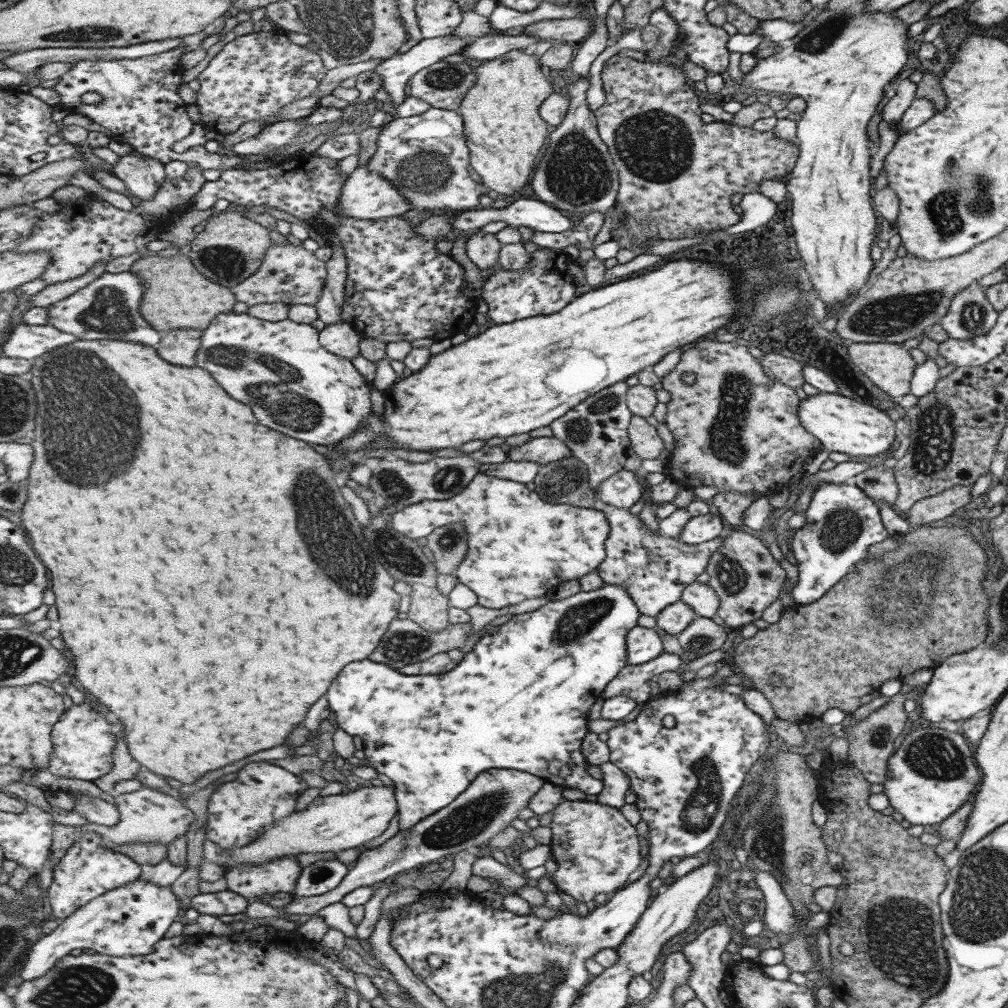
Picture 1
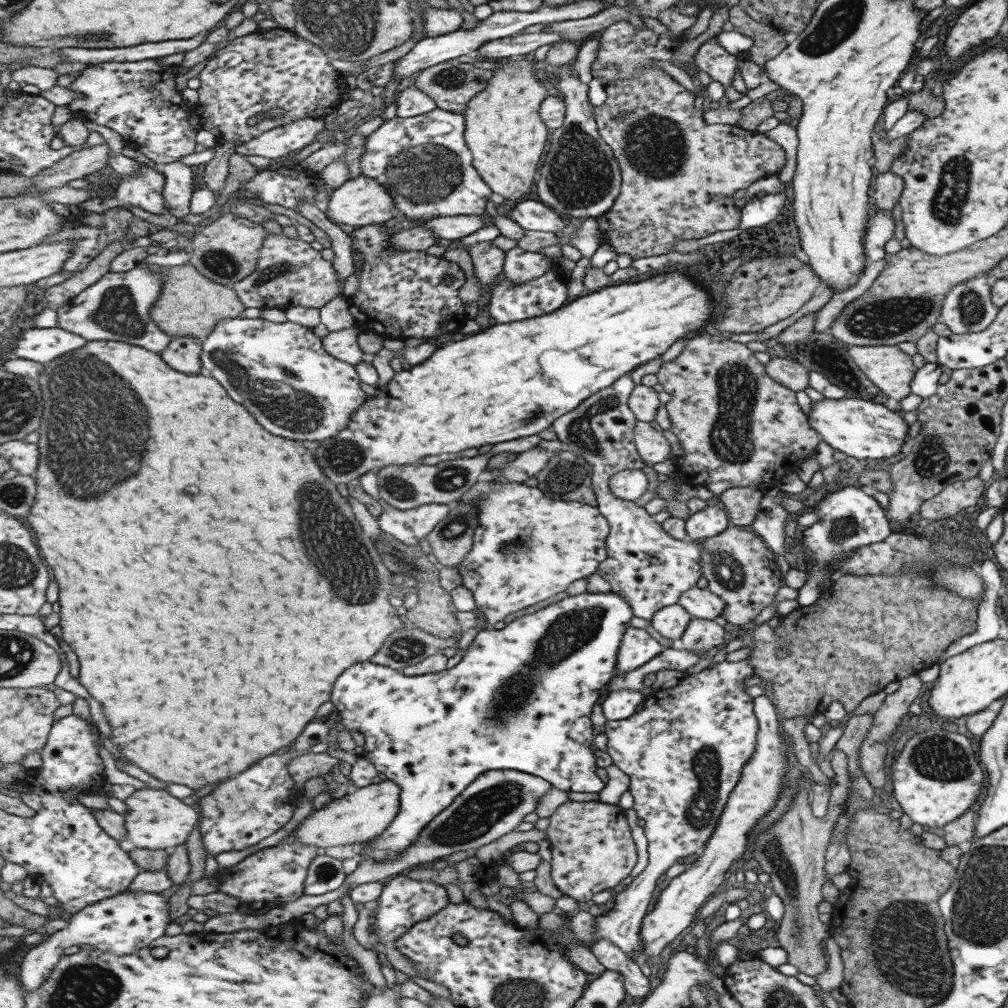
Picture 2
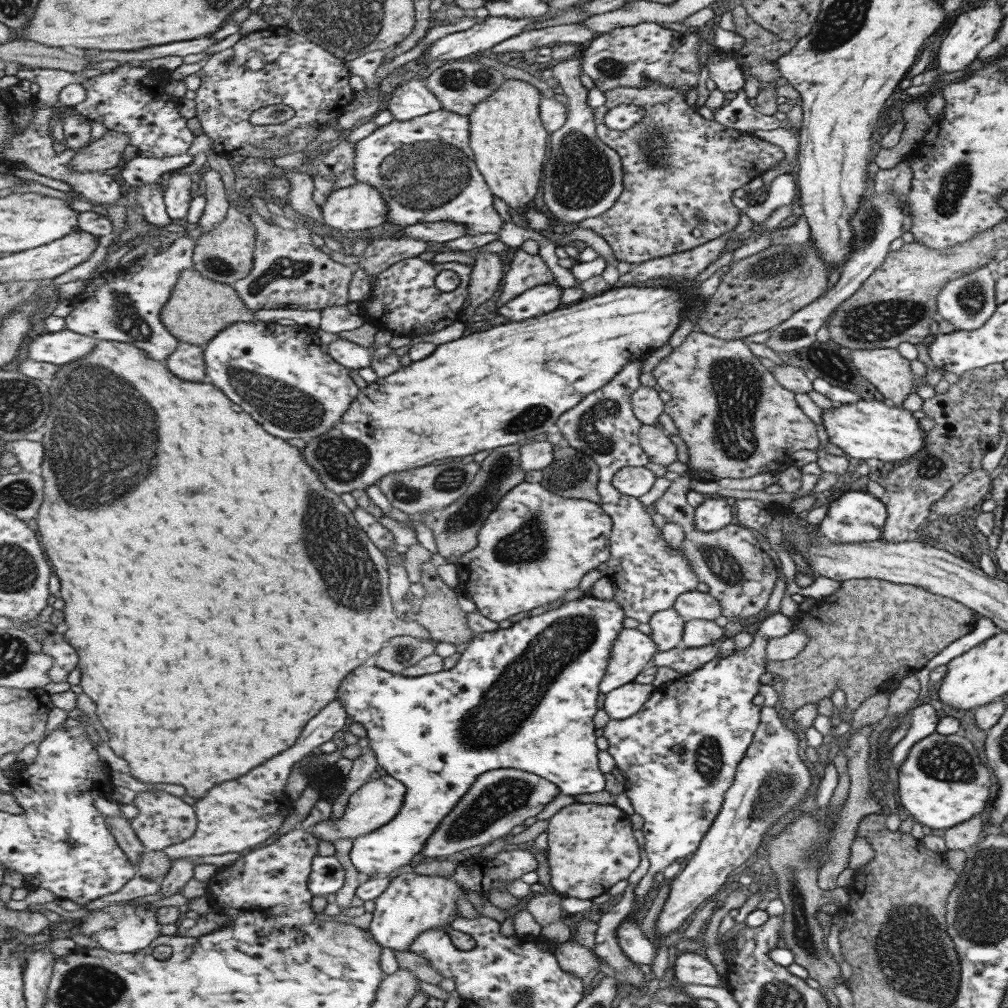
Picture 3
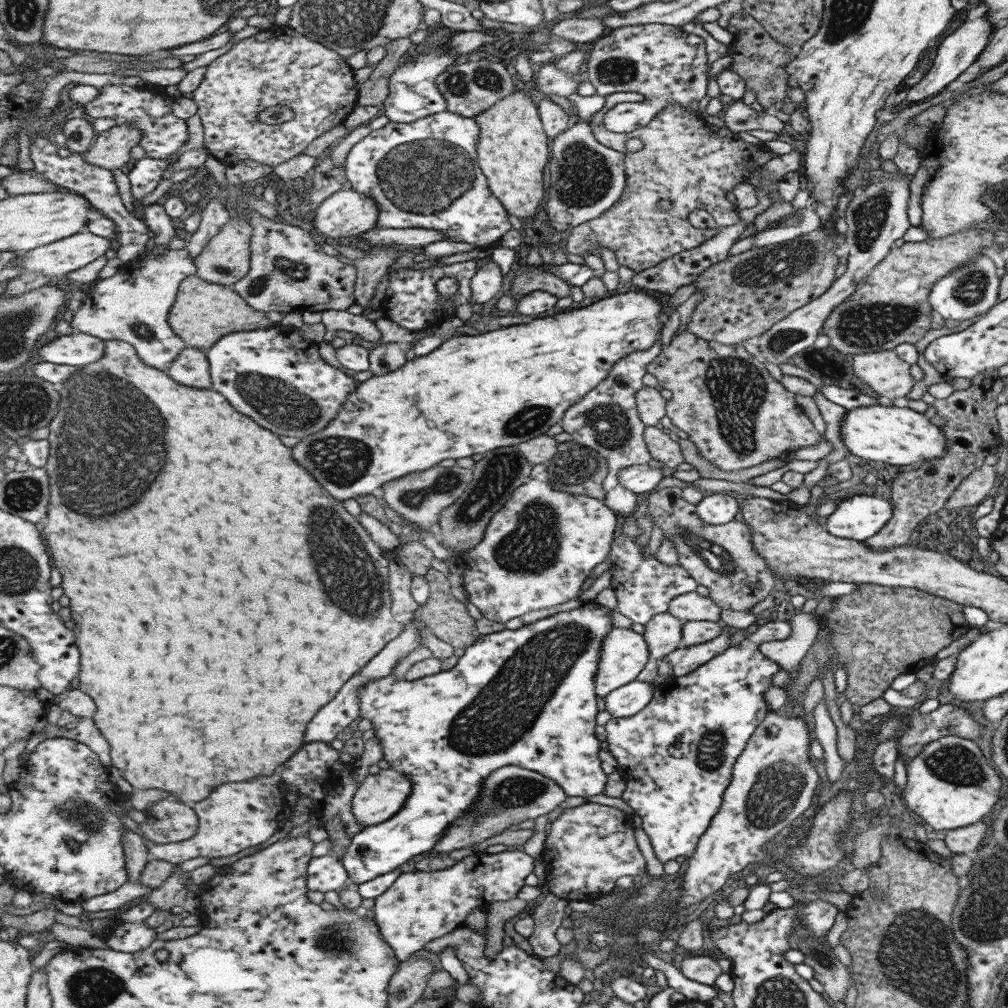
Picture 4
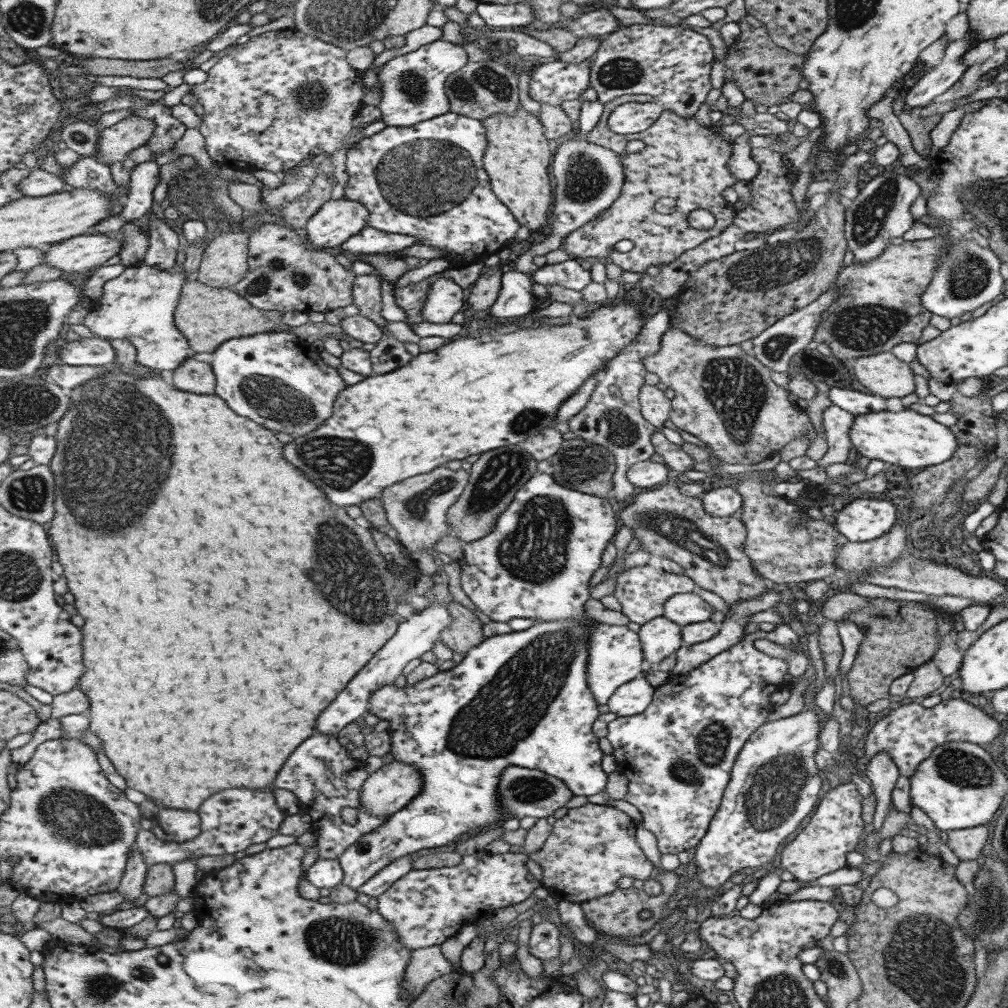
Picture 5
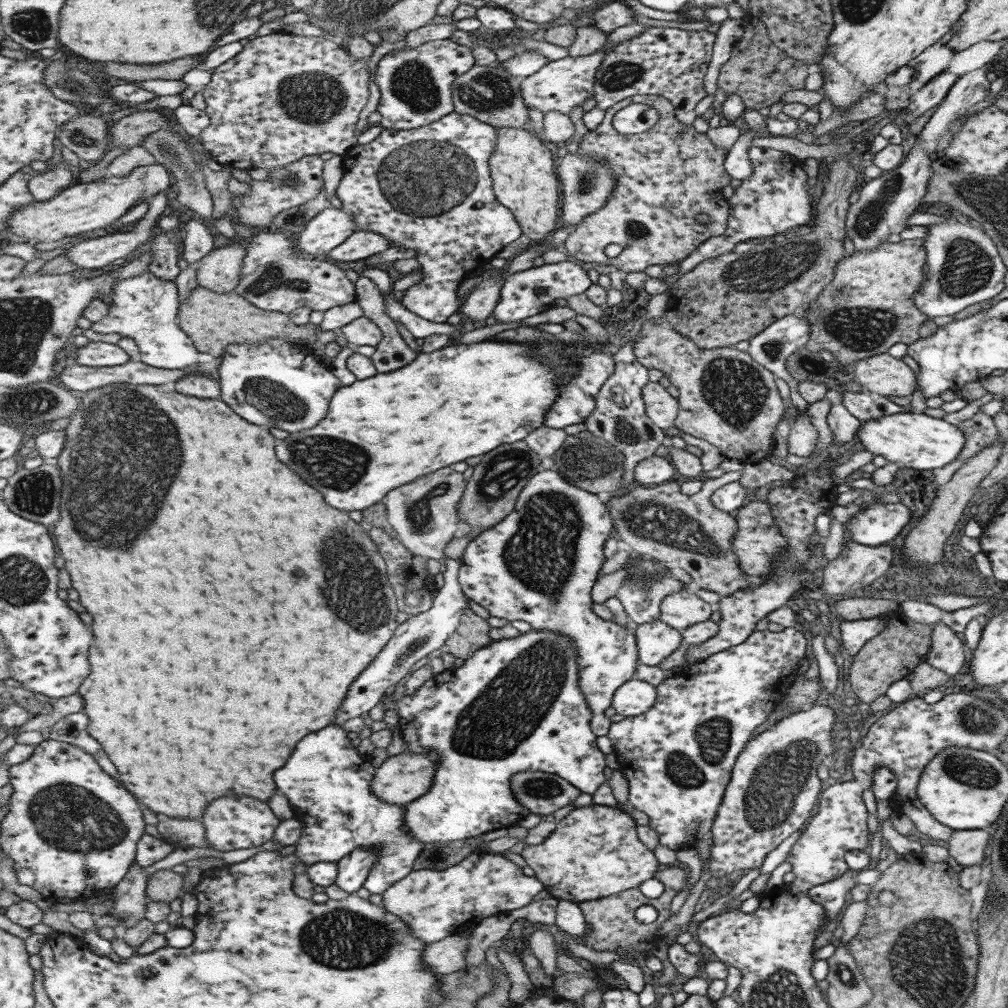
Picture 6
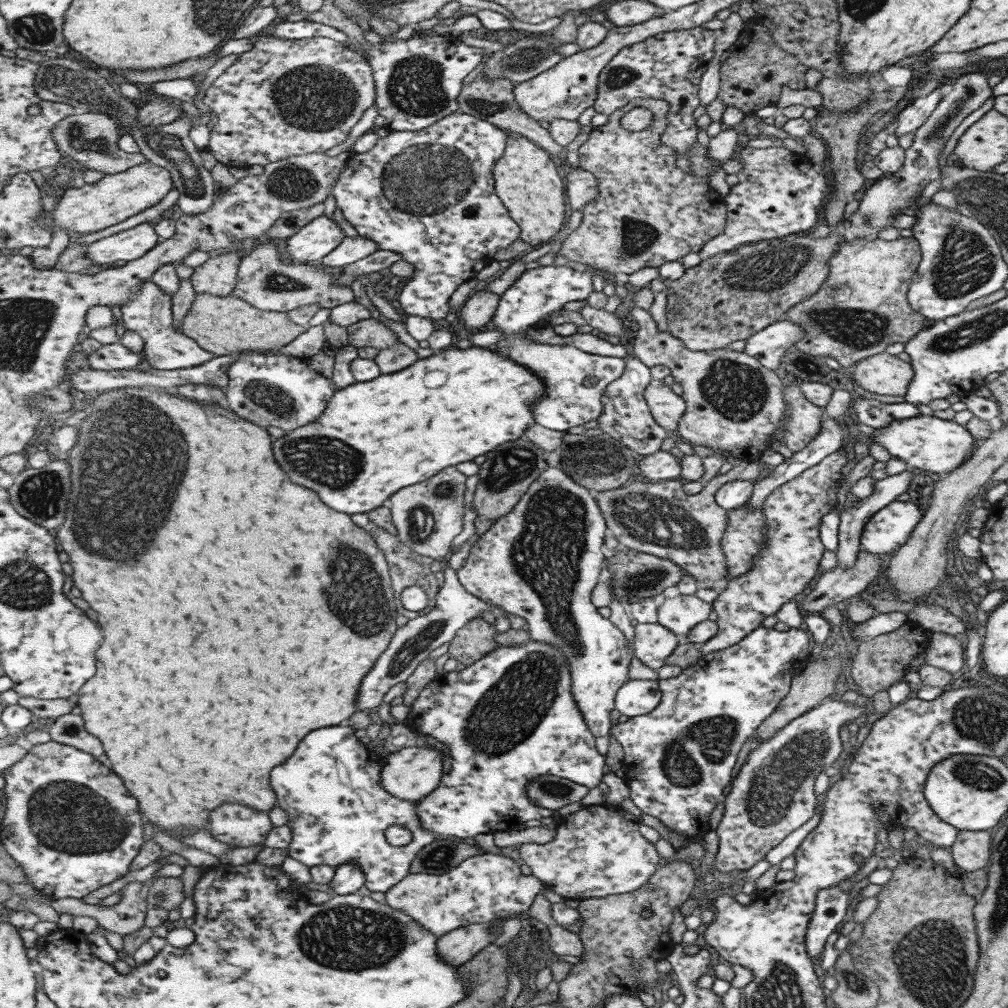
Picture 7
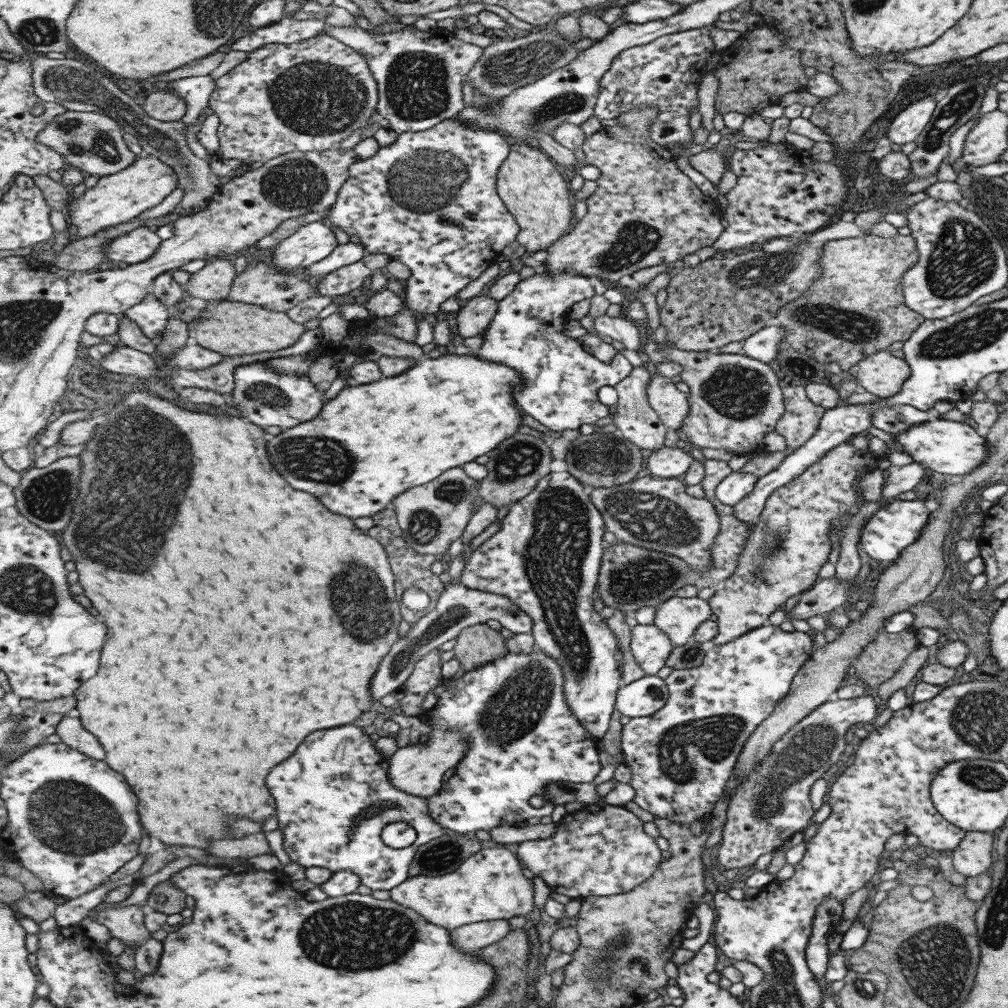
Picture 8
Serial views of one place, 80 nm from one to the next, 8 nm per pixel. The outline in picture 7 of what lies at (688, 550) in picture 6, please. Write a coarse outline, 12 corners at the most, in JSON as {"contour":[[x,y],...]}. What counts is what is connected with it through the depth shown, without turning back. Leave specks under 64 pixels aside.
{"contour":[[741,461],[698,493],[676,479],[595,494],[610,533],[670,559],[705,588],[727,584],[715,491],[752,480]]}

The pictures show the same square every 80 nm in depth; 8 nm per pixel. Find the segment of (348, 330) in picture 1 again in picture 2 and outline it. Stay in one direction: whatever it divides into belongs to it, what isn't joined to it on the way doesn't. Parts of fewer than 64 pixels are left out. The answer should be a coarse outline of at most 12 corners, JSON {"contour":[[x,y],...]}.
{"contour":[[360,329],[330,331],[322,343],[351,366],[368,362],[359,348]]}

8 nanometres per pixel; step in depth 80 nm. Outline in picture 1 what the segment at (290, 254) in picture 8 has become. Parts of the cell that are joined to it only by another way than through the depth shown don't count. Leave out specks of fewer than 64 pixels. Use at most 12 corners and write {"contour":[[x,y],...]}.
{"contour":[[358,165],[337,213],[390,220],[414,208],[386,176]]}

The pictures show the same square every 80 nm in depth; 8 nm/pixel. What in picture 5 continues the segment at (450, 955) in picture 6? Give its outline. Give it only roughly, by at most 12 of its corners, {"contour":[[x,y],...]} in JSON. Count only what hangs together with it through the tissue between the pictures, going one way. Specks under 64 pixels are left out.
{"contour":[[440,944],[414,950],[405,987],[417,998],[453,973]]}

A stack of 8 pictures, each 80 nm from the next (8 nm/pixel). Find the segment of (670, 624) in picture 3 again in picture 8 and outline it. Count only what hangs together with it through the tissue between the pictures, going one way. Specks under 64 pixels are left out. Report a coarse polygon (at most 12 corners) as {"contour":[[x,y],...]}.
{"contour":[[653,624],[631,628],[629,648],[645,675],[655,675],[673,649]]}

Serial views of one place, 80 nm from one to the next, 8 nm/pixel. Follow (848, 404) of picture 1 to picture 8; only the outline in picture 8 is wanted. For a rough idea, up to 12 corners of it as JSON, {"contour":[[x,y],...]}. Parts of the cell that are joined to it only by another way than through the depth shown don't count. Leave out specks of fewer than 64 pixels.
{"contour":[[936,418],[893,438],[929,473],[961,476],[986,457],[963,421]]}

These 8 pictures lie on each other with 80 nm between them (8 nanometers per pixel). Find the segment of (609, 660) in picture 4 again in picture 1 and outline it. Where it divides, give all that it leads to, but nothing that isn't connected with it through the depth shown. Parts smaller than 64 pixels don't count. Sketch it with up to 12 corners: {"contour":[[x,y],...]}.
{"contour":[[635,626],[626,664],[653,661],[663,652],[653,629]]}

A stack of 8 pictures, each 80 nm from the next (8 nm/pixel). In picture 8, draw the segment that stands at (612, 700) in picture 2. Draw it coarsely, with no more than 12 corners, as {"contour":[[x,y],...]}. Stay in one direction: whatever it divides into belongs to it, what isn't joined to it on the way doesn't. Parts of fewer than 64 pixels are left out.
{"contour":[[644,675],[618,690],[615,710],[629,719],[666,705],[663,679]]}

